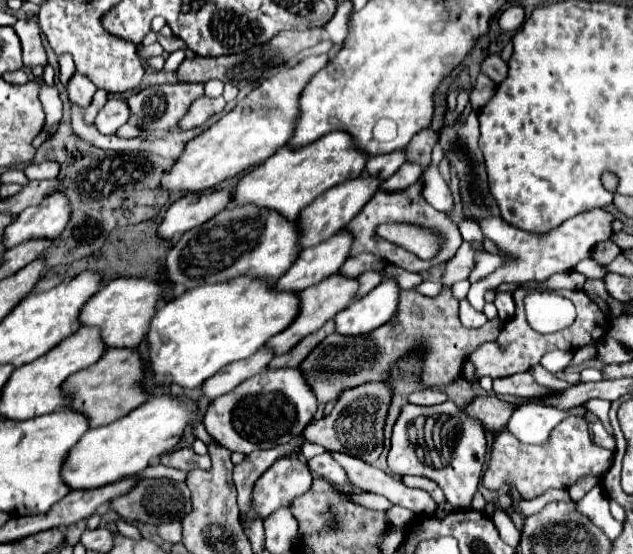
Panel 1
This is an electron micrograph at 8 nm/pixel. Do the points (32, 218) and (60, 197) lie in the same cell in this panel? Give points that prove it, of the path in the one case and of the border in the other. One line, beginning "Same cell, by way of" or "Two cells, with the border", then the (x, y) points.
Same cell, by way of (47, 213)

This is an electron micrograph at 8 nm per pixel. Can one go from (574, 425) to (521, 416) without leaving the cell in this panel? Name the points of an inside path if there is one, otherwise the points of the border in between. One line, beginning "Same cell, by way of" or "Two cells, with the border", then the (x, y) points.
Two cells, with the border (506, 429), (510, 430), (510, 433), (513, 433), (521, 442), (541, 445), (548, 440), (551, 430), (559, 422), (565, 420), (566, 417), (583, 417)

